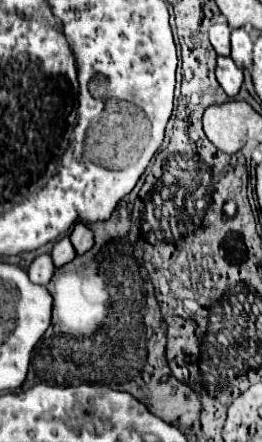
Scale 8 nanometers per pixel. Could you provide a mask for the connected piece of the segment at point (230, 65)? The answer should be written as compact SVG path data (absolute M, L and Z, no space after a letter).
M231 57L217 59L217 81L229 97L235 97L243 85L243 69L239 69Z

